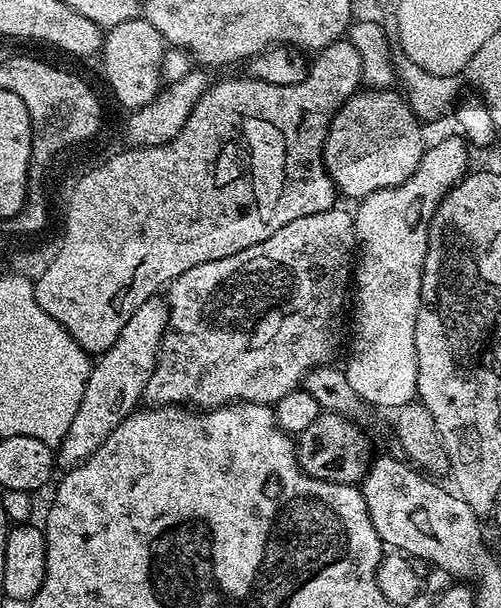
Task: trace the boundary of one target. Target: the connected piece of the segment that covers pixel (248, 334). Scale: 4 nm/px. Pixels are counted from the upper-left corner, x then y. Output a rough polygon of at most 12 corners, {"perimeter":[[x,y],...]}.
{"perimeter":[[335,206],[168,285],[145,399],[274,406],[342,342]]}

